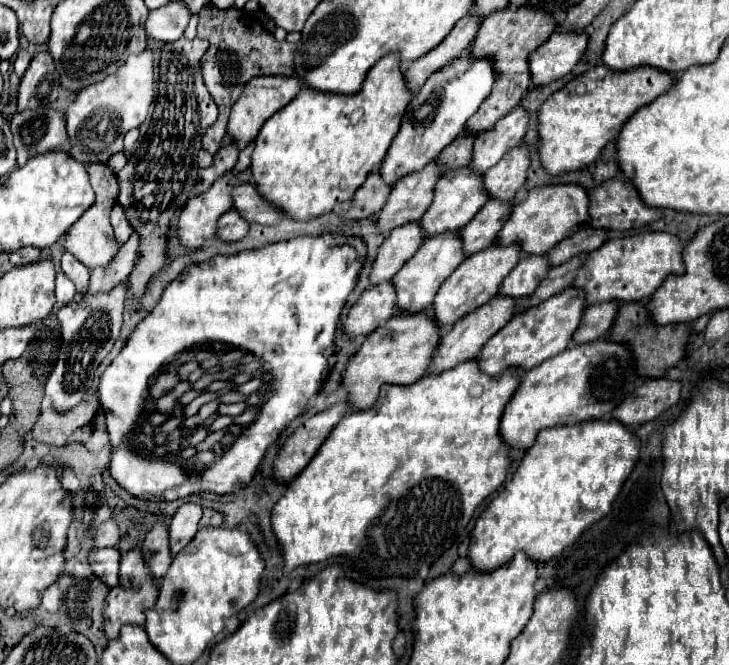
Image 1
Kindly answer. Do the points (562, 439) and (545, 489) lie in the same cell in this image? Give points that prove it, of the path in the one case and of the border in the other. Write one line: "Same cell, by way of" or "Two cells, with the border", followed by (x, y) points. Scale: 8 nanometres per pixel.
Same cell, by way of (551, 466)

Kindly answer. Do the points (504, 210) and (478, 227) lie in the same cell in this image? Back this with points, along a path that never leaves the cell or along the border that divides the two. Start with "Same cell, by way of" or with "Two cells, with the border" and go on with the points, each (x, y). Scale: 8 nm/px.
Same cell, by way of (490, 219), (484, 228)

